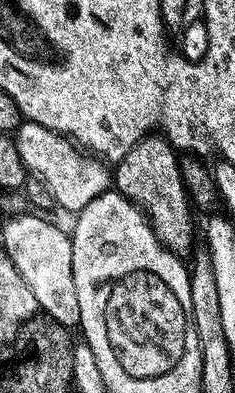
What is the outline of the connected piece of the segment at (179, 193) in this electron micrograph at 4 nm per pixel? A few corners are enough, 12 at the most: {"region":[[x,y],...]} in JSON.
{"region":[[145,136],[113,187],[145,212],[156,238],[186,258],[195,211],[180,156]]}

